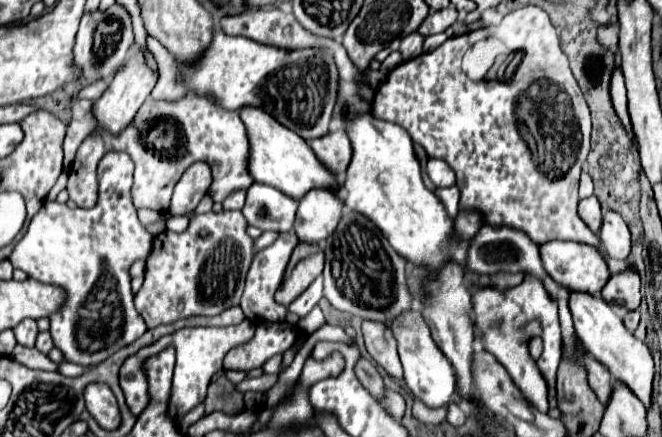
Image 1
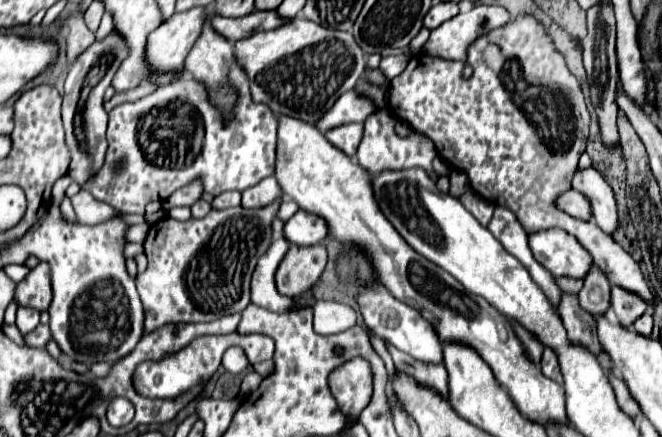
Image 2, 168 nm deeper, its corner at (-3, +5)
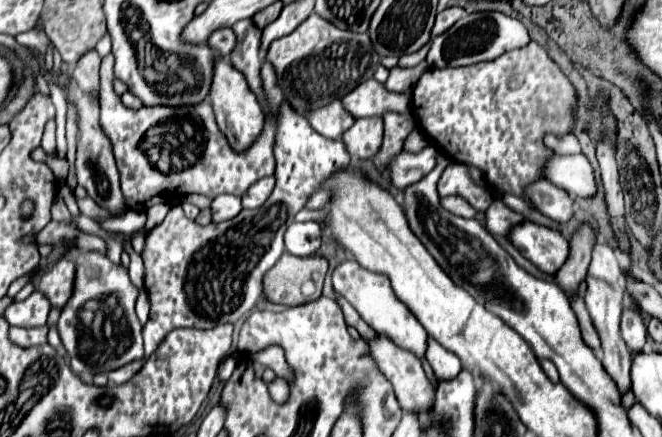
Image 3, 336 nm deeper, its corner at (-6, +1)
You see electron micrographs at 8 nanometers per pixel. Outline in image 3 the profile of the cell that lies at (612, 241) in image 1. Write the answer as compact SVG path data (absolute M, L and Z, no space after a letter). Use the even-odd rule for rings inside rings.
M583 154L553 156L547 162L545 178L555 186L567 190L573 198L593 198L597 194L597 182L593 168Z

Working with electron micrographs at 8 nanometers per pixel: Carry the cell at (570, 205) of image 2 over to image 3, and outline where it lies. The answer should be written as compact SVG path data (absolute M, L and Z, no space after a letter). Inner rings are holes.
M549 180L531 184L527 194L541 214L557 220L559 224L565 224L573 218L573 198L565 190L553 186Z

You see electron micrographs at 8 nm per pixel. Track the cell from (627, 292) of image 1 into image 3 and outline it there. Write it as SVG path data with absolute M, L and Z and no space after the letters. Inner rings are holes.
M623 308L621 334L631 352L641 352L645 346L645 318L639 310Z

